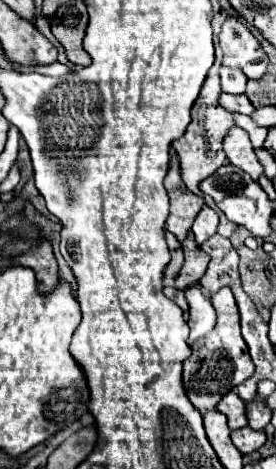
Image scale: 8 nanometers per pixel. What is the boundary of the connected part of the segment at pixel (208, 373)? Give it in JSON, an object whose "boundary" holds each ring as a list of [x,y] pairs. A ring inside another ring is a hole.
{"boundary":[[[221,288],[217,294],[211,296],[211,304],[217,310],[217,324],[207,336],[203,336],[201,340],[193,344],[193,356],[183,362],[183,386],[185,386],[187,398],[201,414],[215,410],[217,402],[227,392],[231,392],[235,386],[251,378],[255,372],[253,360],[249,358],[249,348],[241,336],[239,312],[237,312],[237,304],[231,290]],[[197,356],[201,360],[197,360]]]}

